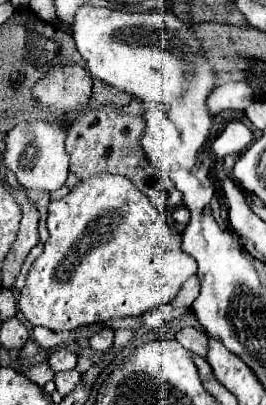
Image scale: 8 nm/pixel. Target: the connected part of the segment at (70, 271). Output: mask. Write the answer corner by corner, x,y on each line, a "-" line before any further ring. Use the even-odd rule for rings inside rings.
105,172
89,180
81,180
65,198
49,204
49,240
43,246
43,254
33,262
27,286
21,290
17,302
21,314
31,326
45,326
53,332
61,332
89,324
103,324
111,318
141,316
161,304
171,302
181,290
183,282
193,276
197,268
195,260
191,260
191,256
187,256
181,248
163,250
163,226
169,226
167,216
159,212
151,200
133,186
131,180
-
83,234
99,236
89,246
77,248

